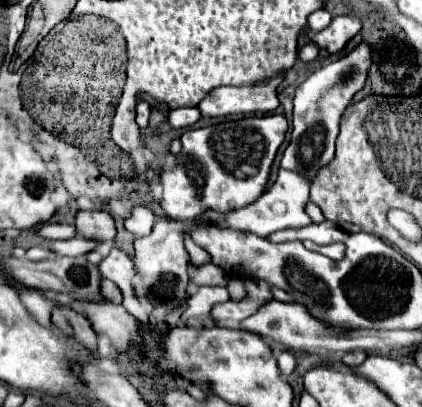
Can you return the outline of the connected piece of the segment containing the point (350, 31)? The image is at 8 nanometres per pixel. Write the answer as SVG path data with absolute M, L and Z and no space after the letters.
M335 16L331 20L331 24L327 28L323 28L321 32L313 32L311 28L305 28L301 32L301 38L303 38L303 42L317 44L333 54L333 52L343 50L343 46L361 30L361 24L363 24L361 18Z

